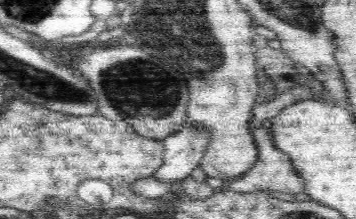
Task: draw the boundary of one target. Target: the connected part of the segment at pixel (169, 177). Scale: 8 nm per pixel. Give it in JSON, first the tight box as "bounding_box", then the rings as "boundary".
{"bounding_box":[152,121,211,183],"boundary":[[[183,121],[177,132],[162,140],[164,164],[152,177],[167,183],[187,179],[201,165],[211,141],[211,133],[201,125]]]}

